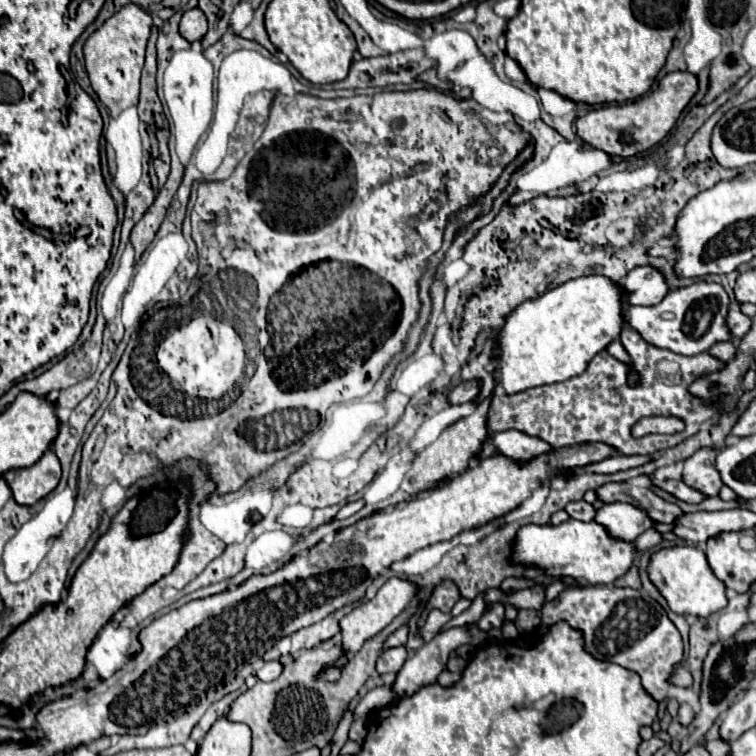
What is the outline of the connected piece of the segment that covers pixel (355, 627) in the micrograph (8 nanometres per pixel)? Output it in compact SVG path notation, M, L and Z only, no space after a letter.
M390 578L388 582L384 582L384 586L378 590L378 594L364 602L362 606L354 608L350 614L346 614L342 620L340 620L340 628L342 628L342 640L340 640L340 646L344 648L344 656L340 658L340 664L346 662L348 658L352 658L358 648L372 636L376 636L382 628L386 628L408 604L410 600L416 596L418 592L418 586L410 580L404 580L404 578Z

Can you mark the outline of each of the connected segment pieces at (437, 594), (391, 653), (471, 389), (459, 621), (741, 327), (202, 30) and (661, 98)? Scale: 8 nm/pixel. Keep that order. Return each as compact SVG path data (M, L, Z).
M444 582L444 584L440 584L436 590L434 590L434 594L432 594L432 598L428 600L428 604L426 604L426 608L424 608L424 612L422 612L422 616L420 616L420 626L424 624L424 620L426 620L426 614L432 610L432 608L440 608L442 612L450 612L452 610L452 606L456 604L460 600L460 594L458 594L458 588L452 584L452 582Z
M396 646L396 648L386 648L380 658L376 660L376 670L378 674L388 674L388 672L398 672L402 664L406 662L406 648Z
M468 380L468 382L462 382L460 386L456 386L450 396L448 396L448 402L450 404L462 404L462 402L470 402L478 396L480 392L480 380Z
M484 592L480 593L471 603L470 607L460 615L451 618L439 632L444 632L450 628L465 626L466 624L475 624L482 616L486 607L484 601Z
M732 302L730 306L730 312L728 312L728 328L732 328L732 334L736 338L742 338L748 334L748 328L750 328L750 316L746 316L742 310L740 310L740 304Z
M192 8L192 10L184 12L184 16L180 20L180 34L188 42L202 40L206 32L208 32L208 22L206 22L206 16L200 8Z
M670 72L658 82L658 86L650 94L634 102L604 106L598 110L590 110L586 116L580 116L576 120L576 132L586 144L610 156L618 156L622 160L642 158L648 154L648 150L654 150L668 136L678 116L682 114L682 110L688 106L688 102L696 92L698 92L698 78L694 74Z

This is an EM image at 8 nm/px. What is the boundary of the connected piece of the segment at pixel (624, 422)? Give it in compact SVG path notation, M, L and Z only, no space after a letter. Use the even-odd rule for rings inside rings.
M624 326L622 346L632 360L630 364L616 360L604 350L592 358L592 364L586 368L584 374L574 376L572 380L544 384L516 394L506 394L500 386L496 386L490 406L488 430L520 430L528 436L536 436L548 442L552 448L602 442L624 456L646 456L668 450L682 440L694 436L700 430L700 424L720 410L720 404L706 404L698 396L692 396L688 392L688 386L704 374L726 368L726 362L714 358L708 352L696 356L680 356L656 348L630 326ZM630 372L638 374L636 386L628 384ZM538 412L546 412L548 420L540 422ZM644 416L676 416L684 420L686 428L678 434L648 434L644 438L632 438L632 426Z

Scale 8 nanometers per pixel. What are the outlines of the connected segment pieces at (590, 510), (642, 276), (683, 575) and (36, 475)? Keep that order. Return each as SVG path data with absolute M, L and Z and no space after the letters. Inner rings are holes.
M586 500L570 502L564 510L570 514L570 518L574 518L574 520L582 520L582 522L592 522L594 516L596 516L596 508L594 508L592 504L588 504Z
M638 266L622 280L622 288L626 288L628 296L624 296L626 304L654 306L662 302L668 294L668 282L664 274L654 266Z
M678 546L678 548L664 548L656 552L650 560L650 580L656 584L656 588L662 592L662 596L668 600L668 606L676 614L692 614L700 618L708 618L714 612L720 612L726 608L726 586L720 582L712 568L708 566L708 560L704 552L694 550L690 546Z
M48 450L44 456L28 468L8 470L4 480L12 488L14 500L24 506L32 506L44 496L48 496L60 482L60 460L58 456Z

